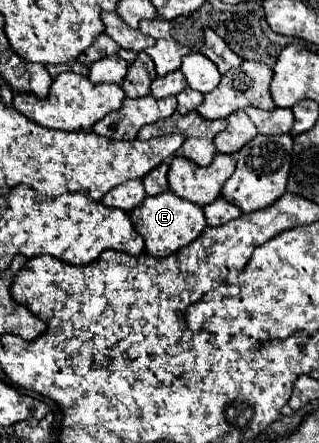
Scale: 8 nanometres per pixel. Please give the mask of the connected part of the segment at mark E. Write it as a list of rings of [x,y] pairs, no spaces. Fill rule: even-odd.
[[[163,192],[159,196],[147,196],[141,202],[141,206],[137,206],[133,212],[129,212],[129,216],[131,216],[135,230],[145,240],[145,252],[149,252],[151,256],[157,256],[157,258],[169,256],[175,250],[183,248],[185,244],[191,244],[197,236],[201,236],[201,232],[207,226],[203,208],[199,204],[193,204],[191,200],[179,198],[173,192]]]

